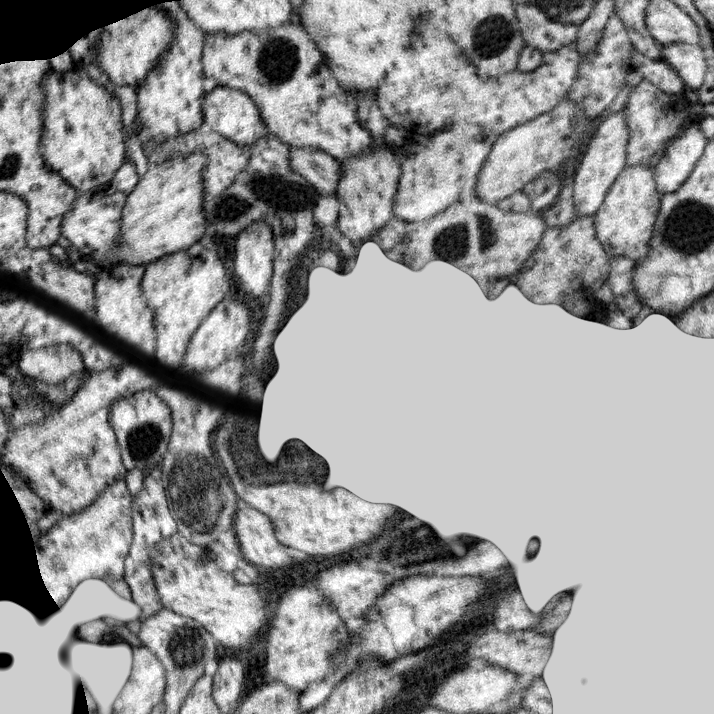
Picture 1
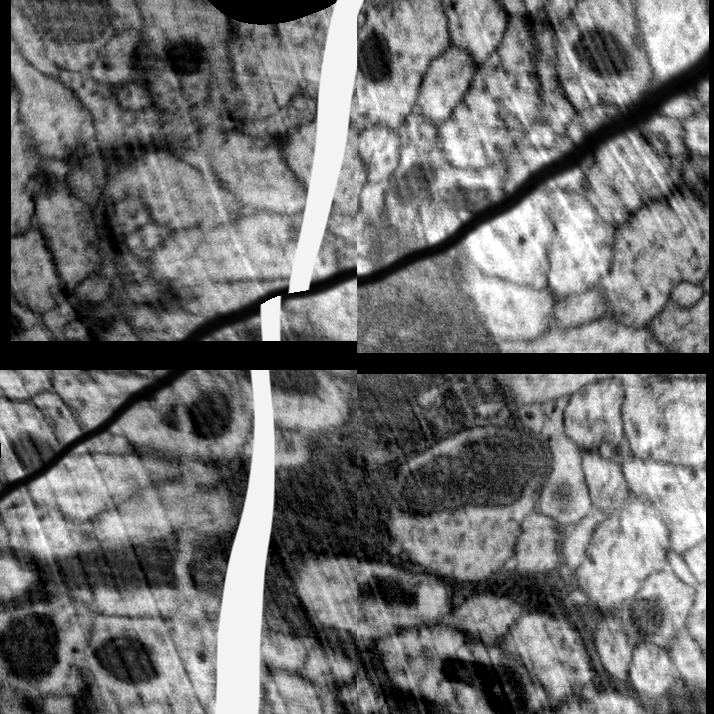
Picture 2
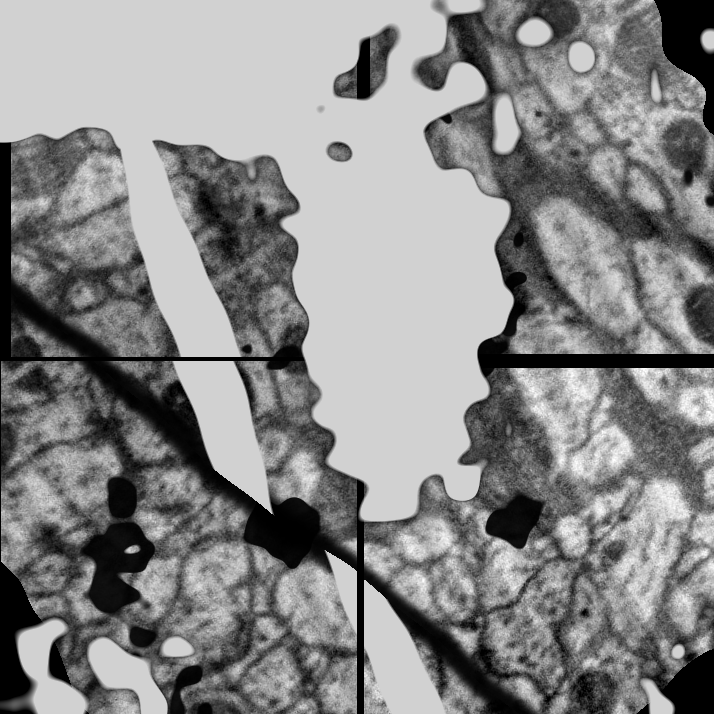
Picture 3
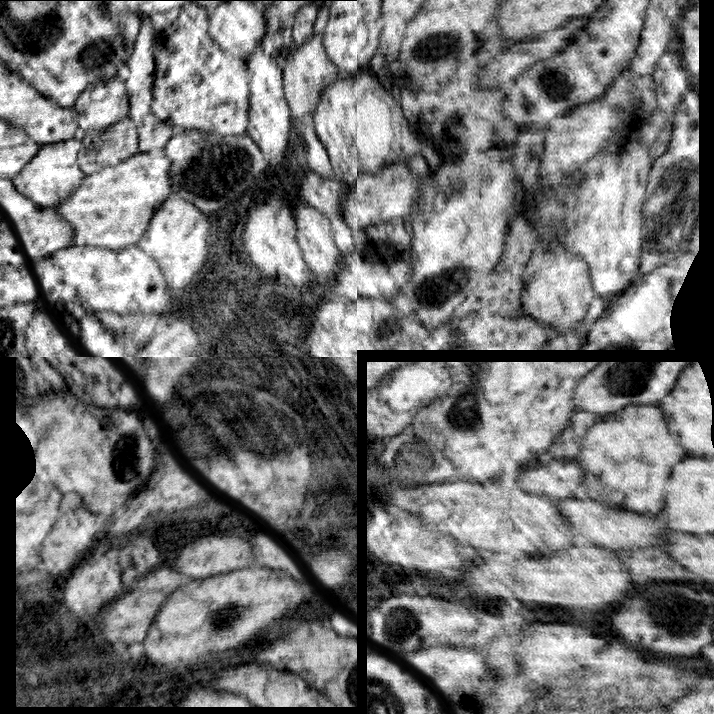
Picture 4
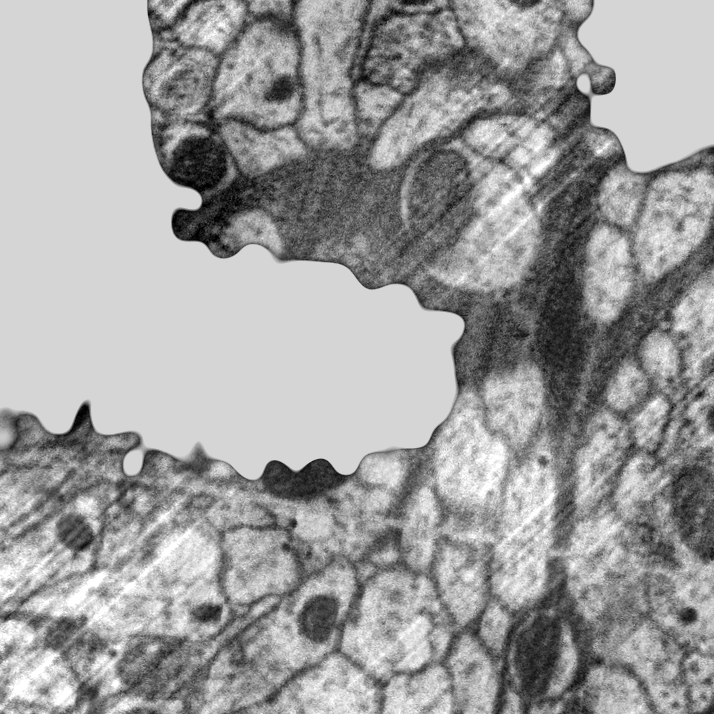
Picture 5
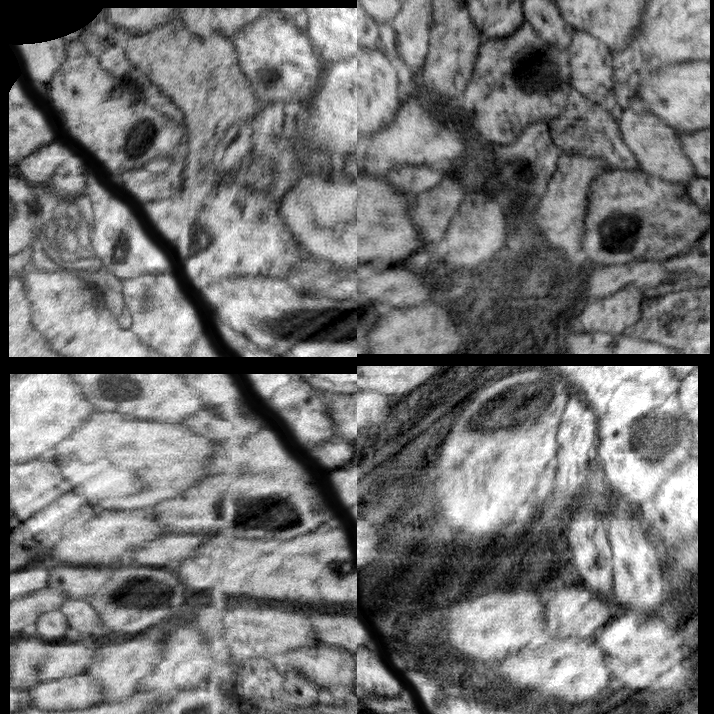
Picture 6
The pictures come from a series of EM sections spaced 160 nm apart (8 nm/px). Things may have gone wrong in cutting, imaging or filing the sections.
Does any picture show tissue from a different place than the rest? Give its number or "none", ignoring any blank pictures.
none

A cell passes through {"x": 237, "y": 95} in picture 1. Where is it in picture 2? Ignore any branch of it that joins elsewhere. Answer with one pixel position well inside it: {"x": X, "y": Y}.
{"x": 448, "y": 79}

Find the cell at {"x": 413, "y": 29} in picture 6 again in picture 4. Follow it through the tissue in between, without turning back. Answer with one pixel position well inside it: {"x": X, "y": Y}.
{"x": 305, "y": 73}

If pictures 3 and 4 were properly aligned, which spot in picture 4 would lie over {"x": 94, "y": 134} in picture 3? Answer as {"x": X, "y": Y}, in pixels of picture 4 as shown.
{"x": 665, "y": 272}

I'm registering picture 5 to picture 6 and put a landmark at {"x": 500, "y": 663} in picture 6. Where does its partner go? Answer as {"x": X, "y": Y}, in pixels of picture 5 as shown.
{"x": 648, "y": 241}

